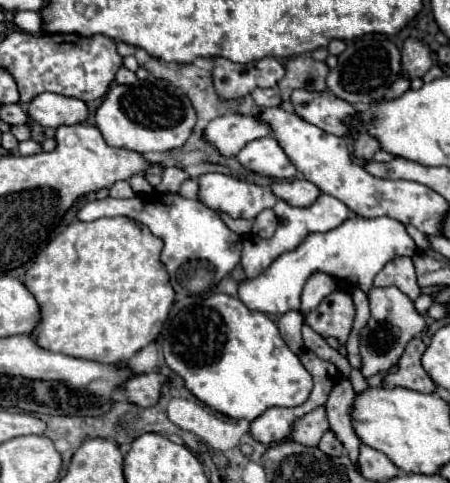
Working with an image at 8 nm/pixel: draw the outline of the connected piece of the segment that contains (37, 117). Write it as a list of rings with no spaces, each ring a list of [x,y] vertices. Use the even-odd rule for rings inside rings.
[[[41,93],[25,109],[35,123],[53,129],[61,125],[85,123],[89,117],[89,109],[81,99],[73,99],[57,93]]]

